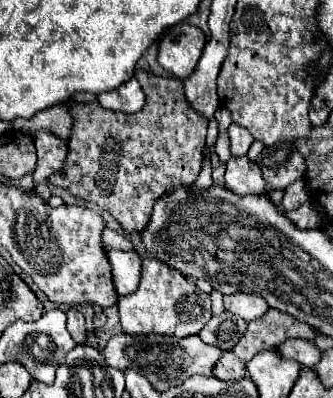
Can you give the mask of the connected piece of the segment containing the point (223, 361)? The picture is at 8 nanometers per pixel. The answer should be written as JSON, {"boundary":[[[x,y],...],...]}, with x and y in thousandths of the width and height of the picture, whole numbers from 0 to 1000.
{"boundary":[[[685,882],[649,912],[643,947],[667,952],[667,957],[721,957],[739,947],[739,912],[721,907],[697,882]]]}

